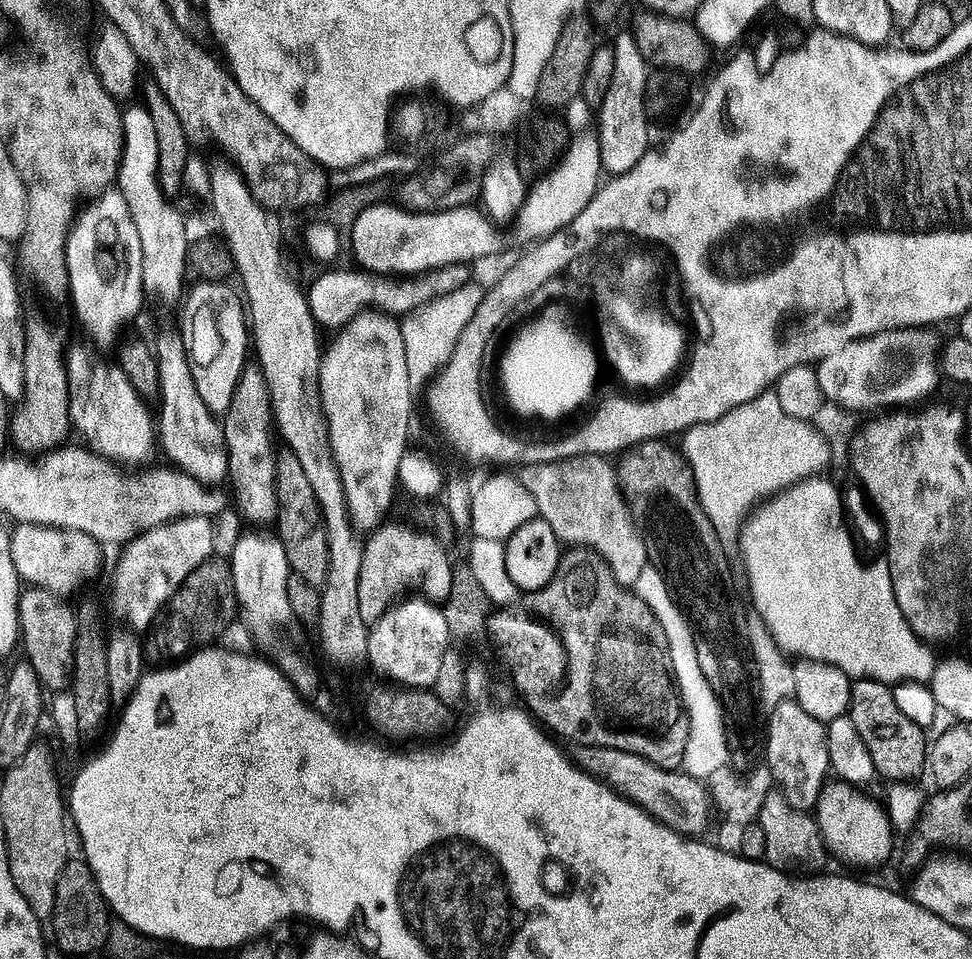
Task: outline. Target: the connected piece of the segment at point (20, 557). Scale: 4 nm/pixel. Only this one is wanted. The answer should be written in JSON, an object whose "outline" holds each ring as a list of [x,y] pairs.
{"outline":[[[22,524],[11,533],[14,567],[25,585],[41,588],[61,598],[72,598],[104,568],[105,549],[88,534],[67,532],[66,529],[48,528],[46,525]]]}

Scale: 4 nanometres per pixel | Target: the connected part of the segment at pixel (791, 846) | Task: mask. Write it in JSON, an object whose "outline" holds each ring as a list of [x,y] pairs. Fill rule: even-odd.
{"outline":[[[771,794],[766,798],[758,821],[762,830],[766,830],[766,854],[764,860],[772,868],[801,877],[820,874],[830,861],[830,853],[824,844],[823,834],[815,815],[794,810],[784,795]]]}

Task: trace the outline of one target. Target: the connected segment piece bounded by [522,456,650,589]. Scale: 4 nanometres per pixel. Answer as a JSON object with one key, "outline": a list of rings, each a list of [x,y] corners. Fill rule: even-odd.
{"outline":[[[602,456],[574,457],[572,460],[558,461],[555,464],[544,464],[525,471],[522,484],[537,500],[539,519],[554,530],[561,545],[572,548],[586,548],[590,552],[597,552],[610,566],[614,578],[624,588],[633,589],[642,578],[643,571],[650,566],[648,551],[644,539],[637,530],[633,514],[629,510],[624,493],[620,491],[618,472],[612,468],[609,461]]]}

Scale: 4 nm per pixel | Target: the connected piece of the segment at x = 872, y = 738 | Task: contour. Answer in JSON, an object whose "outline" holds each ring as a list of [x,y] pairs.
{"outline":[[[856,680],[852,685],[850,715],[862,742],[866,742],[866,750],[874,758],[877,777],[885,776],[888,782],[916,782],[923,772],[925,775],[930,764],[930,740],[924,737],[925,729],[899,710],[889,685],[877,680]]]}

